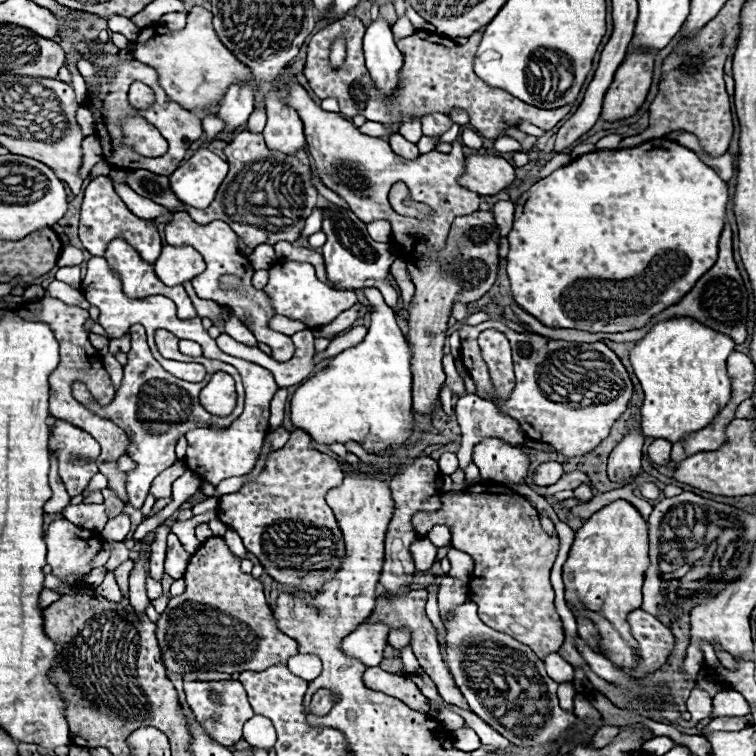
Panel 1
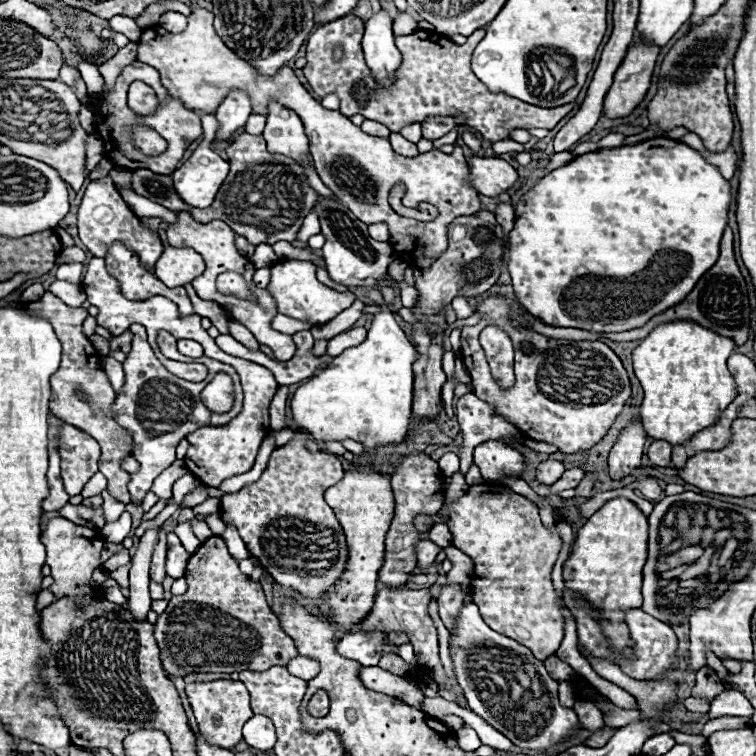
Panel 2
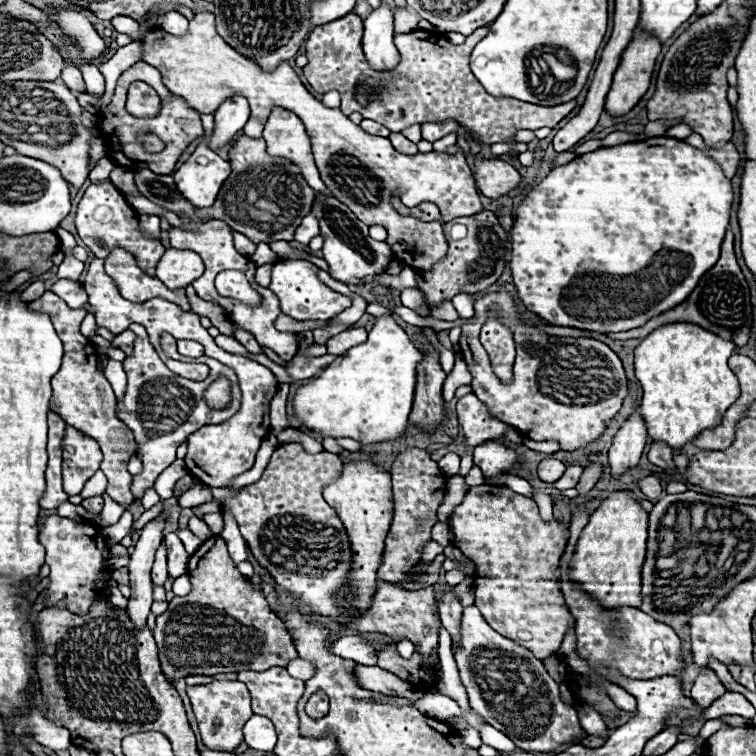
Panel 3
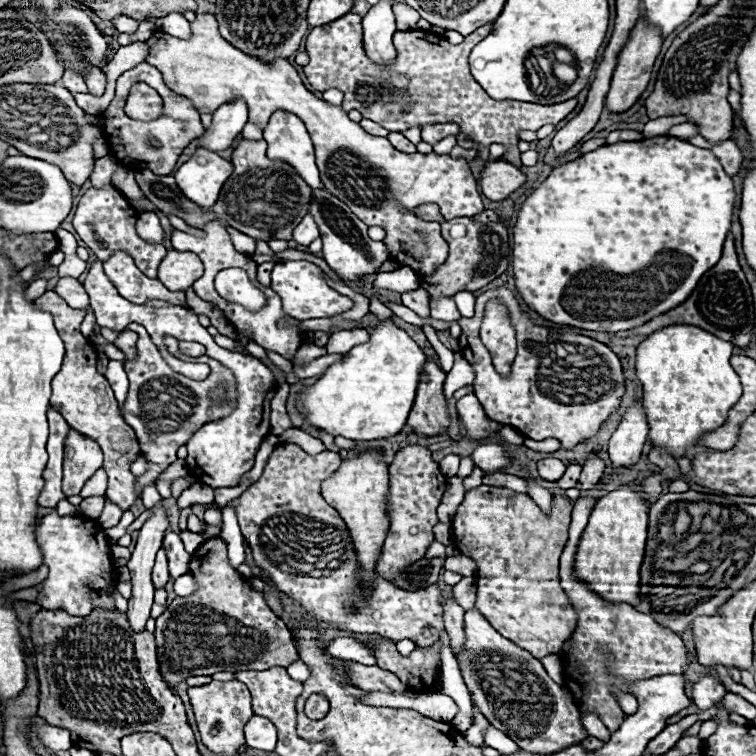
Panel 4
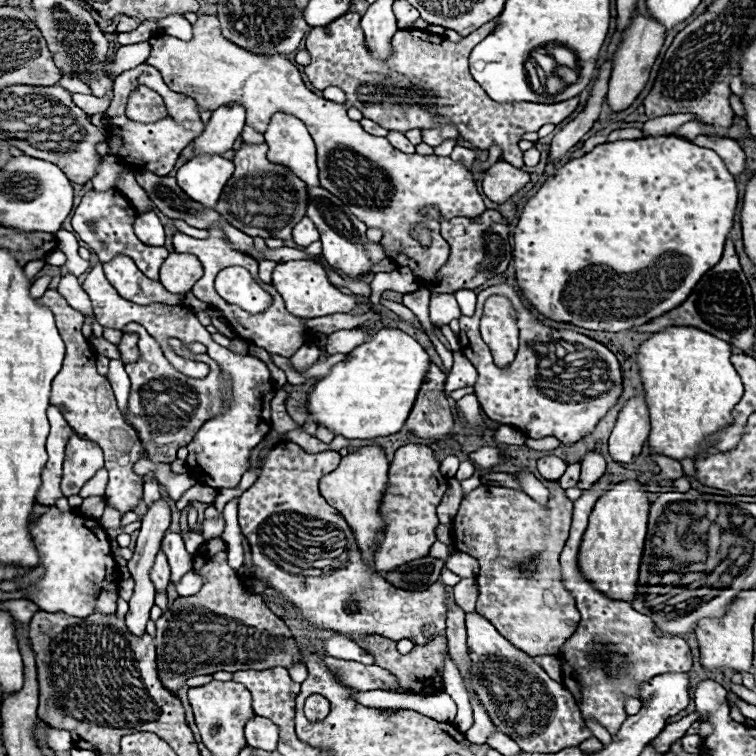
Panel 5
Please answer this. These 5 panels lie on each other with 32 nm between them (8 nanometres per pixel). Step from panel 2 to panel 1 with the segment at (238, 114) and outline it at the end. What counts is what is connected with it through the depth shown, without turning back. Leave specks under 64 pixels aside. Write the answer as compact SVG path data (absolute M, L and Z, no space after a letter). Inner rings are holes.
M230 86L224 102L218 108L218 118L224 120L224 134L234 132L238 126L246 124L254 110L254 90L250 86Z

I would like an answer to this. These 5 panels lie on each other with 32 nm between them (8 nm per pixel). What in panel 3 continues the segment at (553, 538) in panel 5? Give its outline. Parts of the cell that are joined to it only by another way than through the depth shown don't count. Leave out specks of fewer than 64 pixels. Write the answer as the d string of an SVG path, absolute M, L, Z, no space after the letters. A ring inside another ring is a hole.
M482 484L468 490L468 494L456 506L448 522L454 534L454 546L476 564L474 588L478 610L496 632L518 642L520 646L526 646L526 650L530 650L538 660L556 654L568 628L572 628L576 622L556 582L556 568L560 562L560 554L566 546L566 528L570 524L570 512L572 510L568 502L560 498L554 504L552 520L544 522L532 498L516 494L504 486Z

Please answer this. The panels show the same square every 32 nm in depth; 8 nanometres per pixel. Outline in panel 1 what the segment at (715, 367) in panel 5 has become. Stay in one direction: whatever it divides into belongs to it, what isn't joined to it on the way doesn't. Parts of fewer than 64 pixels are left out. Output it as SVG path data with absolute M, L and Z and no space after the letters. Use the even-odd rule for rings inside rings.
M672 318L658 322L630 350L634 372L646 394L642 412L644 436L682 442L686 434L702 430L714 420L714 414L732 398L732 380L726 372L726 360L734 352L734 340L694 322L692 318Z

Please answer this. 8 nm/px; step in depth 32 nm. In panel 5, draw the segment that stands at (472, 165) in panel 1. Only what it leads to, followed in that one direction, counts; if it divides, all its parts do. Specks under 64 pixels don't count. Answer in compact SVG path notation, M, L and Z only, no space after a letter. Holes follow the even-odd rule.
M496 162L494 166L490 166L484 176L482 176L482 190L484 194L496 202L496 204L504 204L508 202L516 192L520 192L526 184L530 182L530 174L514 168L508 162Z

